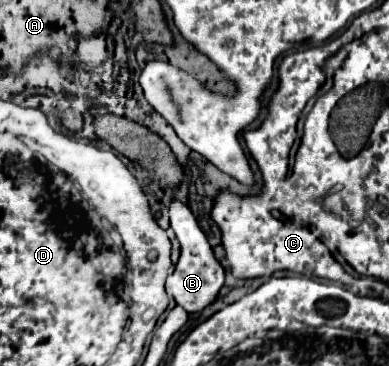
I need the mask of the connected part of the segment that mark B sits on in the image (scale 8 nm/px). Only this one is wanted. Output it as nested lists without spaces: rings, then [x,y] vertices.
[[[178,200],[172,202],[170,224],[172,224],[172,230],[174,230],[176,238],[182,244],[182,252],[180,252],[180,260],[174,266],[174,272],[172,272],[172,275],[168,275],[166,279],[166,292],[170,300],[174,299],[176,304],[182,306],[186,312],[204,310],[206,306],[210,306],[218,298],[218,292],[220,292],[220,288],[224,286],[224,280],[226,280],[226,272],[222,268],[222,264],[216,260],[206,234],[198,226],[198,220],[190,212],[188,206],[184,206]]]

